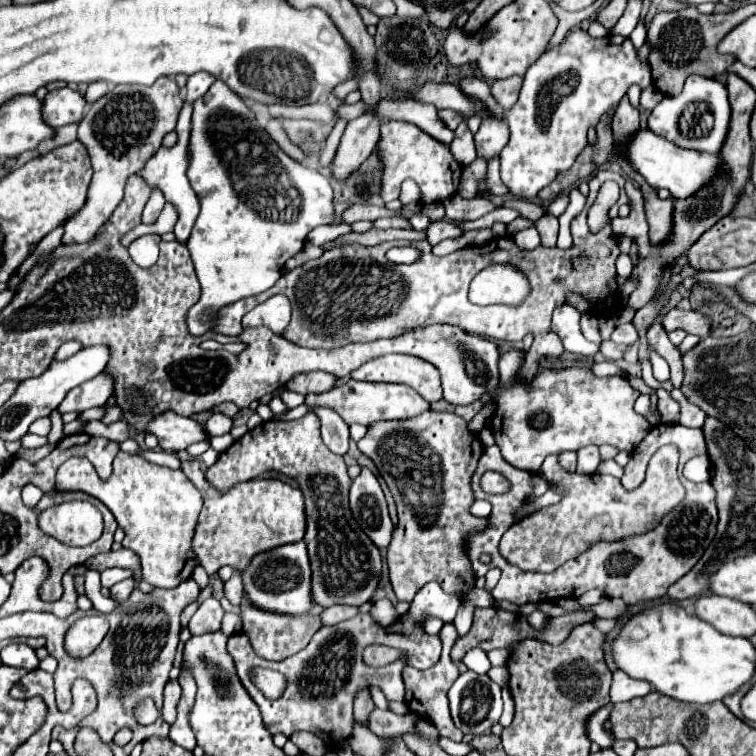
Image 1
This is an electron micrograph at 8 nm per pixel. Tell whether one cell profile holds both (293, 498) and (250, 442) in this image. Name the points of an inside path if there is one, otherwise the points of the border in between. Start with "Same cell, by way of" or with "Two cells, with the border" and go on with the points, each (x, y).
Two cells, with the border (299, 488), (304, 493), (305, 509), (307, 512), (307, 528), (305, 531), (303, 541)

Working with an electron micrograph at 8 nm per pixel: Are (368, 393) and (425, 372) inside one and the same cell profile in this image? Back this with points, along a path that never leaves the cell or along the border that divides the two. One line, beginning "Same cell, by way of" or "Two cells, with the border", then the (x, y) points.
Two cells, with the border (351, 377), (354, 380), (373, 383), (394, 383), (411, 386), (431, 405)

